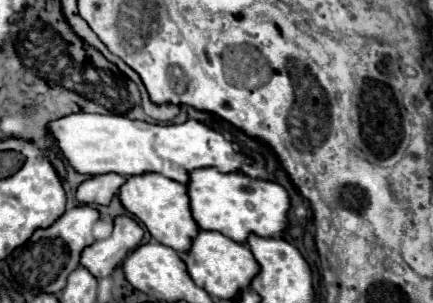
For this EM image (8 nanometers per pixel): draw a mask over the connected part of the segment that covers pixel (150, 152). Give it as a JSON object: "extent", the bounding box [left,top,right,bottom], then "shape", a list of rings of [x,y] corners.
{"extent":[46,112,244,184],"shape":[[[78,112],[78,114],[68,114],[58,120],[52,120],[46,124],[46,132],[50,132],[56,140],[56,146],[66,160],[70,168],[74,168],[78,174],[110,174],[116,172],[120,176],[132,176],[132,174],[146,174],[146,172],[158,172],[170,180],[186,184],[188,172],[196,168],[206,168],[214,166],[220,172],[232,172],[240,170],[240,162],[244,156],[240,156],[230,142],[224,140],[224,136],[212,128],[208,128],[202,122],[188,120],[184,124],[148,124],[142,120],[130,120],[124,116],[114,116],[114,114],[88,114],[88,112]]]}

